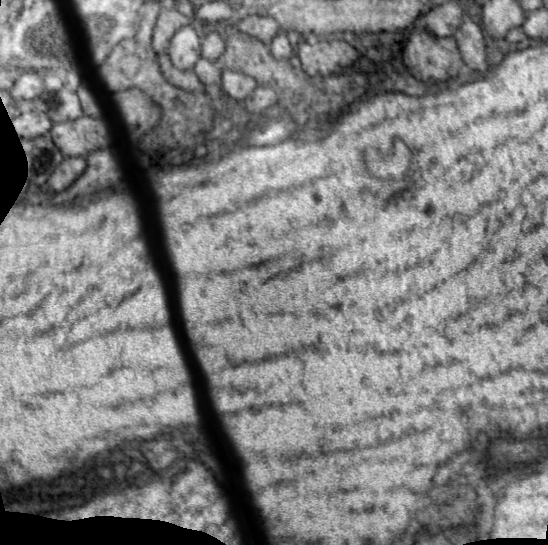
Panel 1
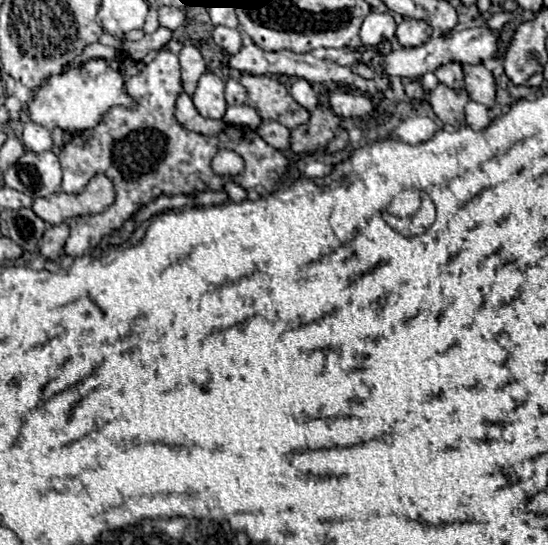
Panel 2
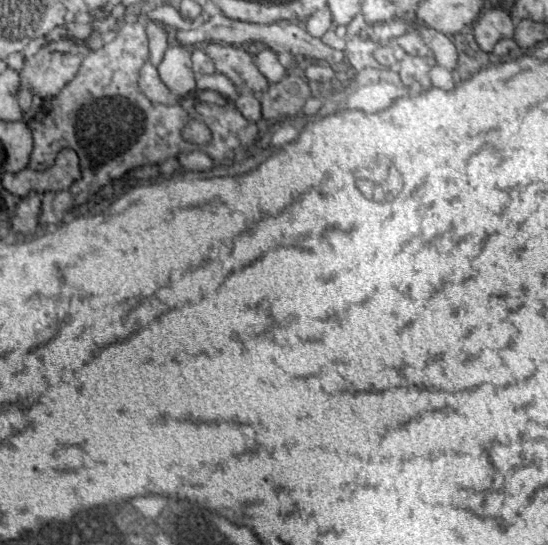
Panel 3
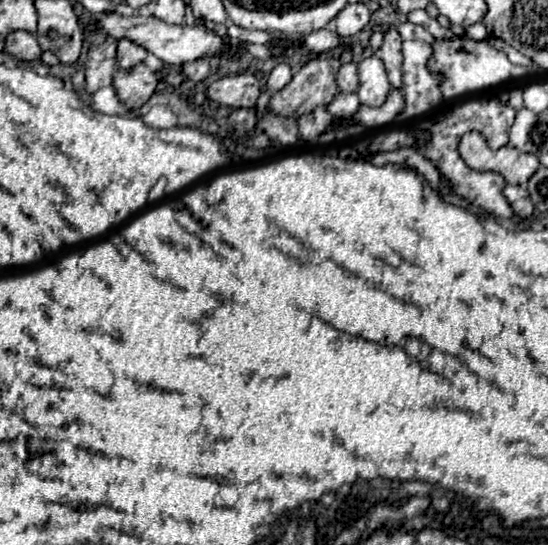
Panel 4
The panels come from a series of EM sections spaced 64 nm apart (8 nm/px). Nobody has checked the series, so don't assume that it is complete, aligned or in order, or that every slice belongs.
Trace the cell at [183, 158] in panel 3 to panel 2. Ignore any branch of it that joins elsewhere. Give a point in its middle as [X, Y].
[237, 194]

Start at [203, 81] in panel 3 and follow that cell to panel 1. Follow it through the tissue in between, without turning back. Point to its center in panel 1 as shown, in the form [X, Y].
[209, 75]

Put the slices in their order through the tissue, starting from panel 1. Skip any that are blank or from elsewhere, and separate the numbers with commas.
1, 4, 2, 3

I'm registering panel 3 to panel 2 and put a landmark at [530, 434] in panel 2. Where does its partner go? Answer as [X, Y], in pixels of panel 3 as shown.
[504, 401]

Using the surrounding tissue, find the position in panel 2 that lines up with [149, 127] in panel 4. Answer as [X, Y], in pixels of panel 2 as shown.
[434, 143]

